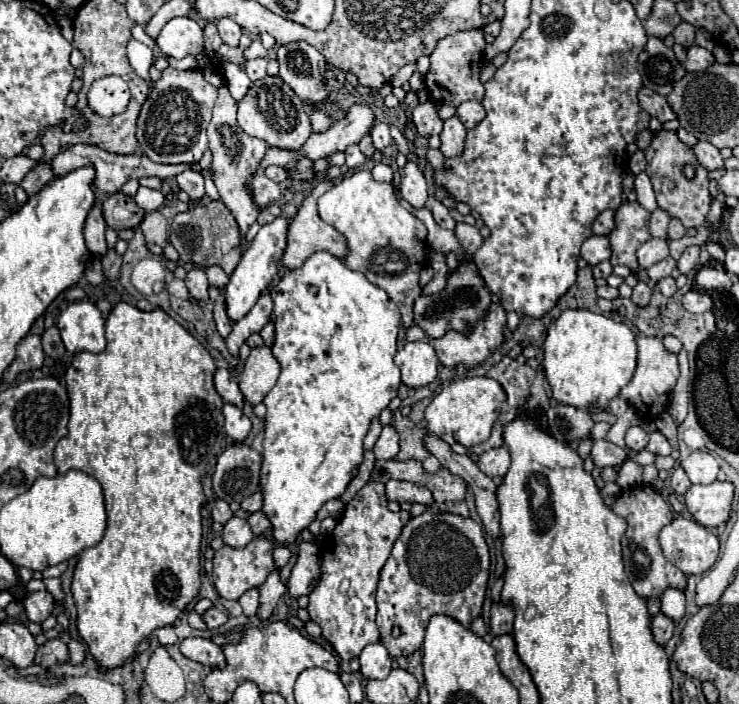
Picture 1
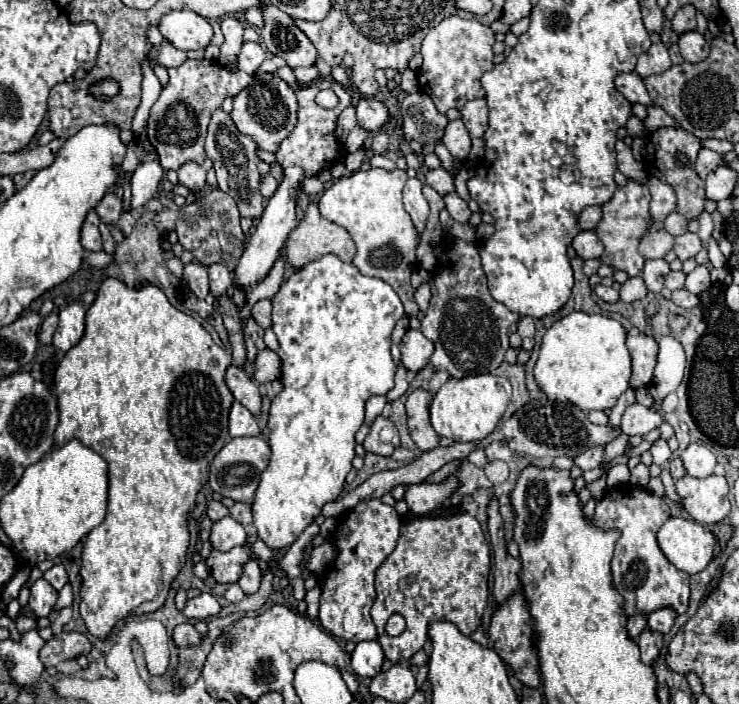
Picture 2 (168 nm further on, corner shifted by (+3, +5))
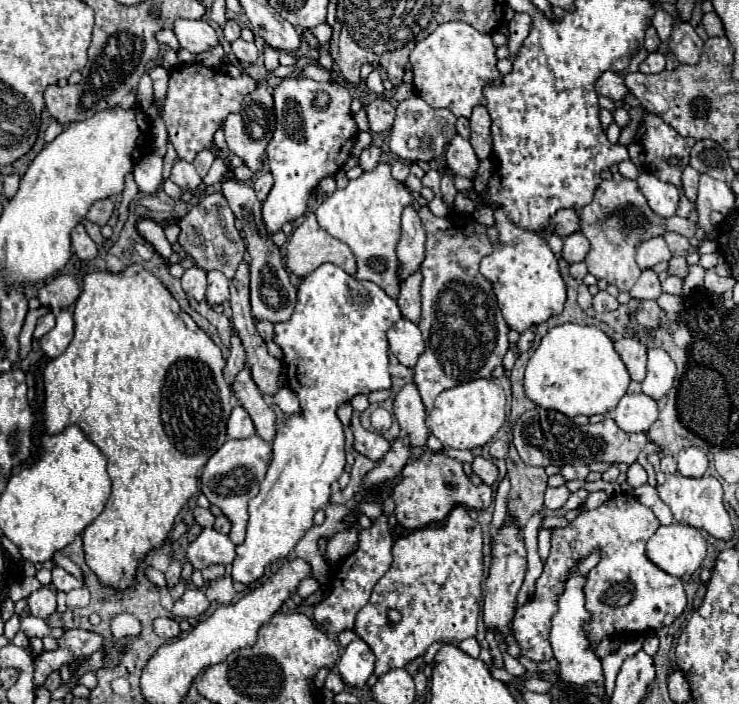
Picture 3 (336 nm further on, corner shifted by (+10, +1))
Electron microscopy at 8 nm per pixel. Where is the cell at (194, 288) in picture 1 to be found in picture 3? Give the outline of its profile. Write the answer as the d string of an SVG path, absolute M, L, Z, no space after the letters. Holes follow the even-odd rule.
M192 266L182 276L182 288L184 288L184 292L190 298L198 300L198 302L204 300L204 296L206 296L206 274L208 272L202 270L200 266Z

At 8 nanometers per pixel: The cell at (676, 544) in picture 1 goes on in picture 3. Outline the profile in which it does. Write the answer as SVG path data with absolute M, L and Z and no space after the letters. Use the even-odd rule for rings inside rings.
M684 524L660 526L646 544L646 556L676 578L690 578L706 558L706 540L698 528Z

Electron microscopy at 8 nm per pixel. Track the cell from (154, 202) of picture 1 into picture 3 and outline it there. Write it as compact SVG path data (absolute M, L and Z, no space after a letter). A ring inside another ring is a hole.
M146 154L134 166L134 180L142 194L156 194L162 186L162 156Z

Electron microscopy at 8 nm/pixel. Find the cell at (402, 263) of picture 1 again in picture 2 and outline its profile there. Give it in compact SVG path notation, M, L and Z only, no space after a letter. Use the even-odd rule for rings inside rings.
M371 168L369 172L355 170L331 182L331 186L319 198L319 212L323 218L343 226L351 234L357 246L353 264L359 268L359 272L387 282L401 298L405 314L409 318L415 318L419 314L419 308L413 300L413 286L409 278L417 266L415 246L419 244L419 236L401 202L401 190L405 182L407 182L405 170L393 170L393 172L381 168Z

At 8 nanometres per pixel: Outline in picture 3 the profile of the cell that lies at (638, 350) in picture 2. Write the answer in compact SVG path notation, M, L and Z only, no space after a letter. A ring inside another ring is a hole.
M626 336L616 340L614 348L620 354L622 362L626 364L630 378L636 382L642 382L646 376L646 346L638 338Z

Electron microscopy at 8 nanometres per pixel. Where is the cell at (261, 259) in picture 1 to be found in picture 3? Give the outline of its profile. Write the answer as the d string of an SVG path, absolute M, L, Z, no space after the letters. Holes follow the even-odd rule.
M288 76L282 78L272 96L276 110L276 130L266 154L270 172L274 176L274 186L262 204L264 224L270 234L278 232L286 222L292 222L306 212L308 198L312 196L318 182L326 176L334 176L342 168L358 136L358 126L354 122L354 114L350 112L352 96L344 86L316 82L302 76ZM318 90L330 96L330 102L324 110L316 110L314 106L314 96Z

